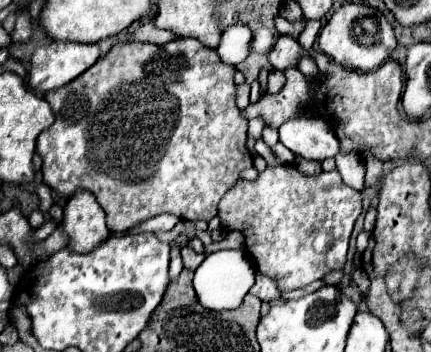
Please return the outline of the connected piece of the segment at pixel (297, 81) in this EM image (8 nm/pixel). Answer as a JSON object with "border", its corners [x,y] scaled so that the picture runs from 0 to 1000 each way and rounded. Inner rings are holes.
{"border":[[[668,193],[664,210],[668,210],[668,233],[659,239],[659,250],[650,261],[608,273],[594,295],[580,295],[561,318],[561,330],[571,341],[608,330],[617,358],[645,364],[673,324],[705,313],[719,295],[724,267],[715,256],[719,244],[715,244],[710,216],[687,193]]]}

